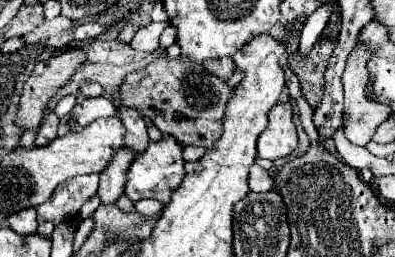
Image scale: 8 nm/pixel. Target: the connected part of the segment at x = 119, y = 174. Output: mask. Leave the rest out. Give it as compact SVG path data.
M120 147L118 153L114 153L110 163L106 165L106 169L100 173L98 197L104 205L116 203L116 199L124 195L124 181L132 159L134 159L134 151L130 151L128 147Z

